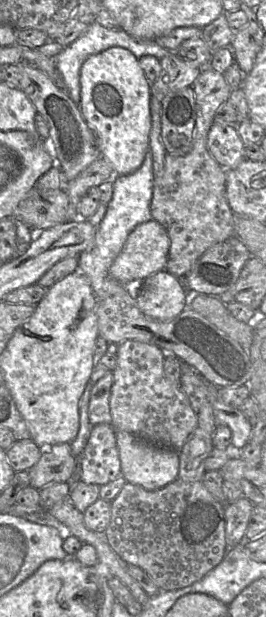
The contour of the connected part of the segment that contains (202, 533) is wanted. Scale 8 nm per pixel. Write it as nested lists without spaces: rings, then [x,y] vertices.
[[[180,479],[157,490],[146,490],[126,482],[111,502],[111,519],[105,536],[111,548],[126,563],[143,569],[160,590],[181,589],[201,580],[218,566],[228,546],[225,530],[225,507],[206,489],[202,481],[185,482]]]

